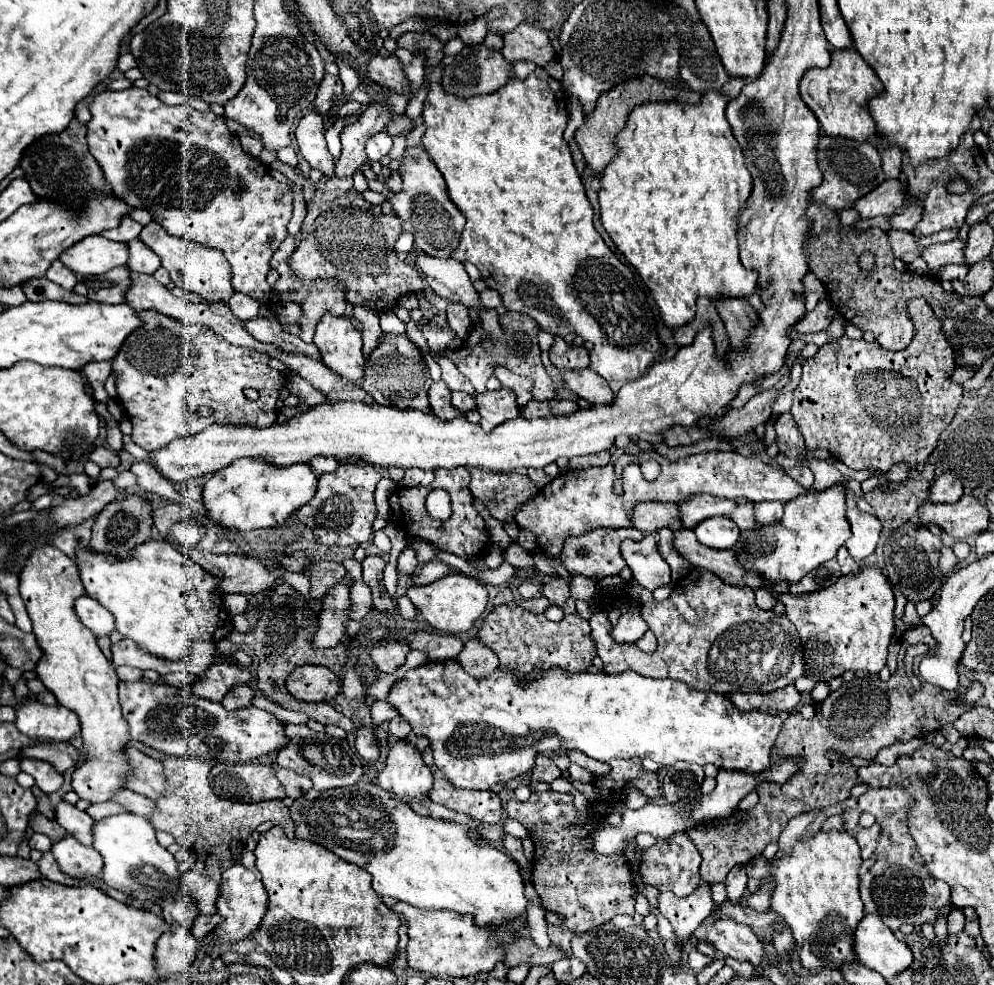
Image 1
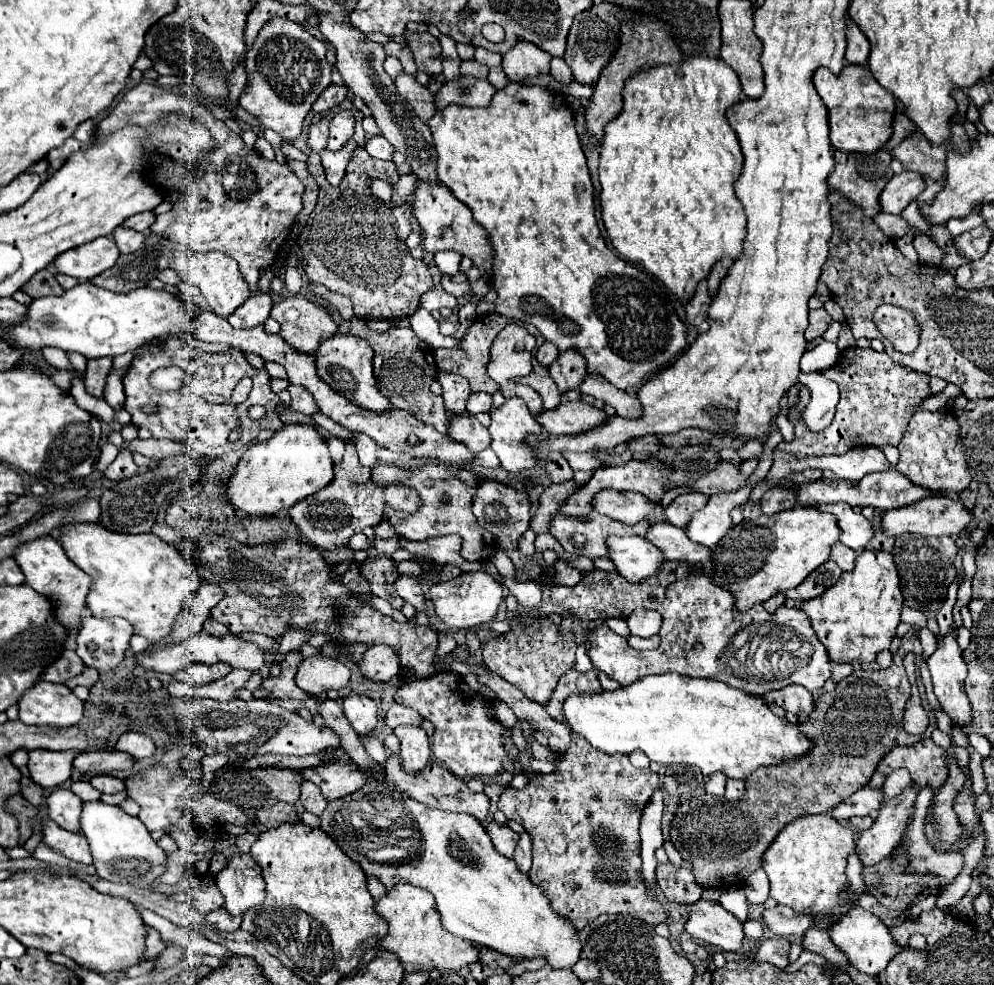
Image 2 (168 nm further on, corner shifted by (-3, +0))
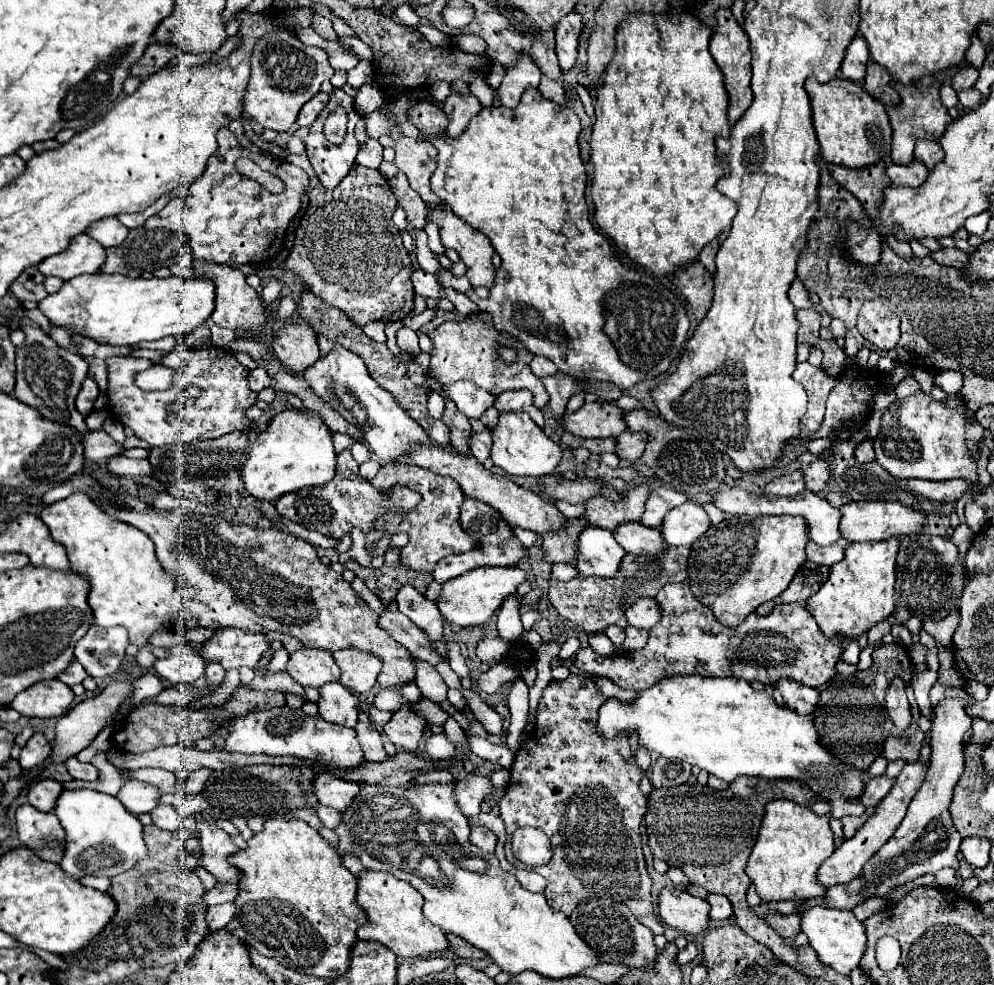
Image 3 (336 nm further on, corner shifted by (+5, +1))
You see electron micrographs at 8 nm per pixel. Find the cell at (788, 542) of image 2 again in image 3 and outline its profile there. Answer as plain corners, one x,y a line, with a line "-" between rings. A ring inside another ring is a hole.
738,516
722,520
720,524
710,526
708,532
700,536
690,548
690,590
704,606
714,612
720,624
736,628
760,604
780,596
788,588
790,580
794,578
794,572
798,572
798,568
806,562
808,542
810,536
806,532
806,520
802,520
802,516
760,516
754,520
750,520
748,516

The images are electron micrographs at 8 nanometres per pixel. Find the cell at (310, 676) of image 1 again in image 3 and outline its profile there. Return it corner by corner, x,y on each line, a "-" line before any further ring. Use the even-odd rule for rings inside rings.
302,648
298,652
292,652
286,670
298,684
316,690
322,688
322,684
340,680
340,668
328,650

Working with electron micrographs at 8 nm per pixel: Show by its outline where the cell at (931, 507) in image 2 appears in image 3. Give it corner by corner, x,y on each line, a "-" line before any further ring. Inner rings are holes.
850,502
842,506
842,534
852,542
890,540
892,536
918,534
924,530
926,512
916,508
902,508
894,502

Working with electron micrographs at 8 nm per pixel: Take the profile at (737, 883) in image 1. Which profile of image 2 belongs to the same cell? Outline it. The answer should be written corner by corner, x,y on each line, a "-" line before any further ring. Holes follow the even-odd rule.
734,887
734,889
724,889
722,895
720,895
720,901
718,901
726,911
730,911
738,921
746,921
748,917
748,903
746,903
746,897
744,897
744,891
742,887

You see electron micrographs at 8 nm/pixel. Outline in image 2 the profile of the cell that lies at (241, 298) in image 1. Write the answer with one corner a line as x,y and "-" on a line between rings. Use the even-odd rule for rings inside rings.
256,293
252,295
242,307
238,307
238,311
234,311
228,321
234,329
250,329
250,327
258,327
264,325
268,315
272,309
272,299
268,293

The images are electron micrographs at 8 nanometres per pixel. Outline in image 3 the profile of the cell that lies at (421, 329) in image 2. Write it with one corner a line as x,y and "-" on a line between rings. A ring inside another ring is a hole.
404,326
404,328
398,330
398,336
396,338
398,338
398,346
402,350
406,350
406,352
410,352
414,356
420,354
420,348
418,348
418,332
416,330

